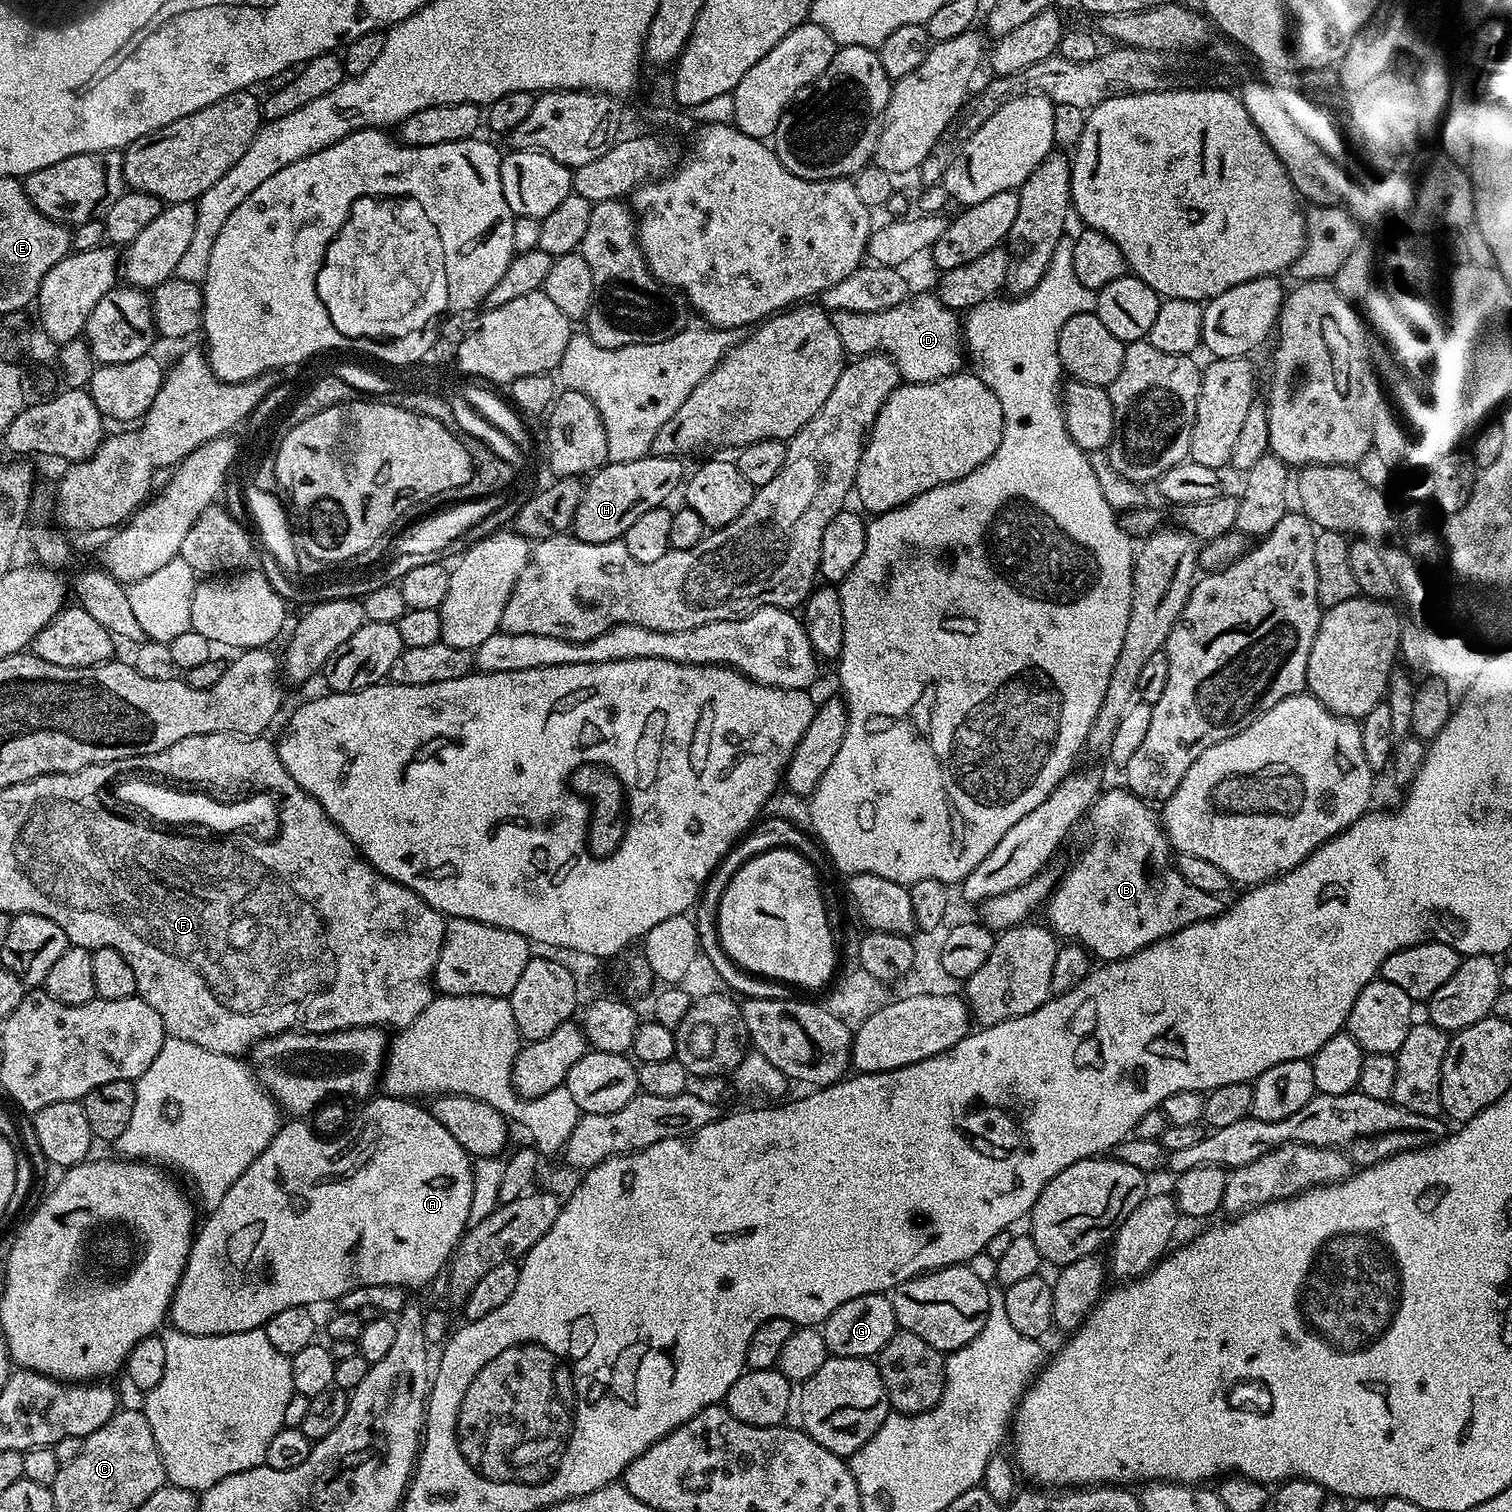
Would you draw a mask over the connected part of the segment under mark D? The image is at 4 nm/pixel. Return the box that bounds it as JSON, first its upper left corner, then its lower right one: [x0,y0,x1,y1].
[832,294,964,384]

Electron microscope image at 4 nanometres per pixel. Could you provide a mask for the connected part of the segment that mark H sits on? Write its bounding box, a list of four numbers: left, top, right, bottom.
[571,454,685,542]

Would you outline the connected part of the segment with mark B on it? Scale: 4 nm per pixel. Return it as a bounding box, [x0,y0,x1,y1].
[1046,787,1226,962]

